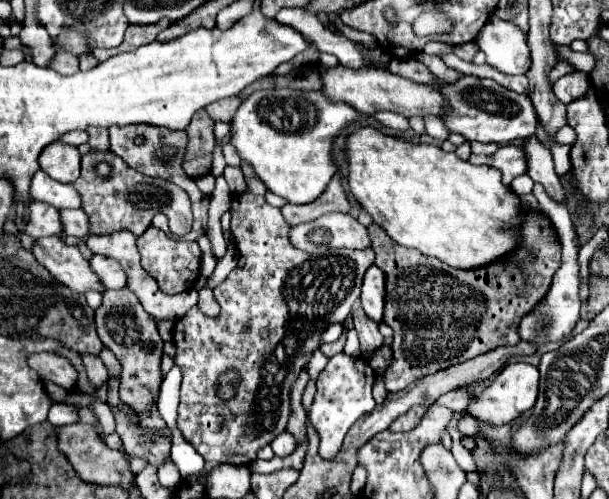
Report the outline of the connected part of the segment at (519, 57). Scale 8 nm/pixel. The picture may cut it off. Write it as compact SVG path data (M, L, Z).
M491 16L479 30L479 48L485 52L487 64L503 74L527 74L529 46L527 34L509 20Z

